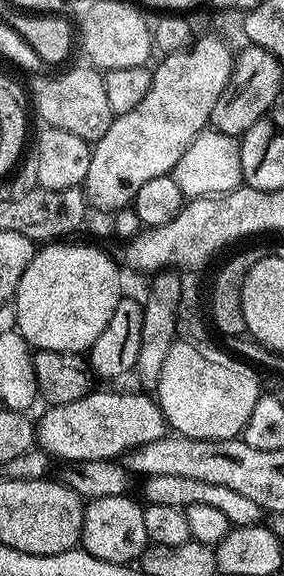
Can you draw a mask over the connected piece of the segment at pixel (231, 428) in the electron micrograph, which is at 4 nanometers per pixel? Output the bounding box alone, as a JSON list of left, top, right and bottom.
[156,341,258,439]

